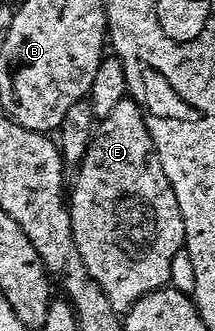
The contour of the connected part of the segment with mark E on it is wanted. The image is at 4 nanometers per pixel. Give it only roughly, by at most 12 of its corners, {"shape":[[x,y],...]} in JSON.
{"shape":[[101,115],[68,190],[88,276],[125,312],[186,241],[146,116]]}

